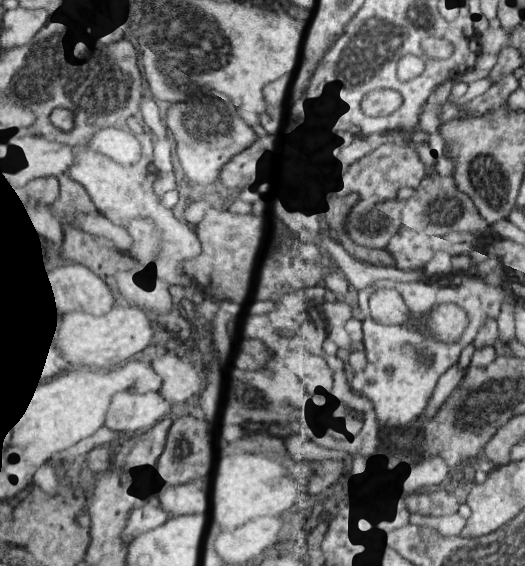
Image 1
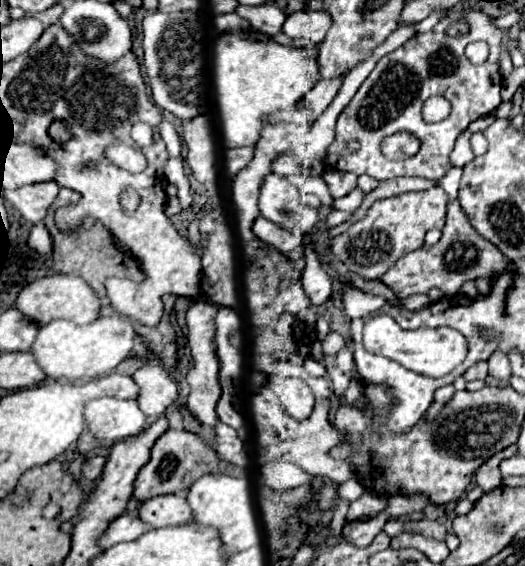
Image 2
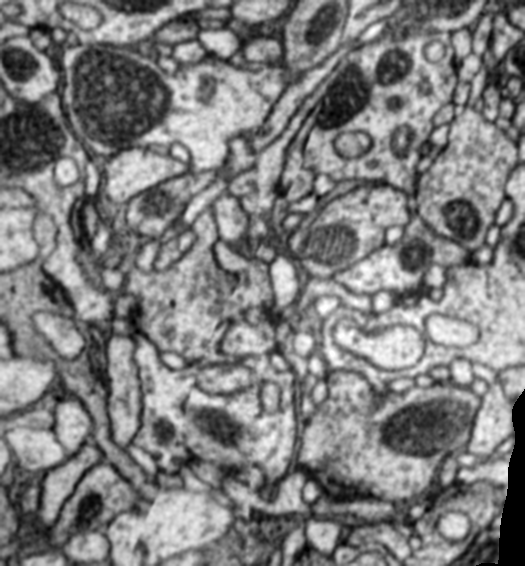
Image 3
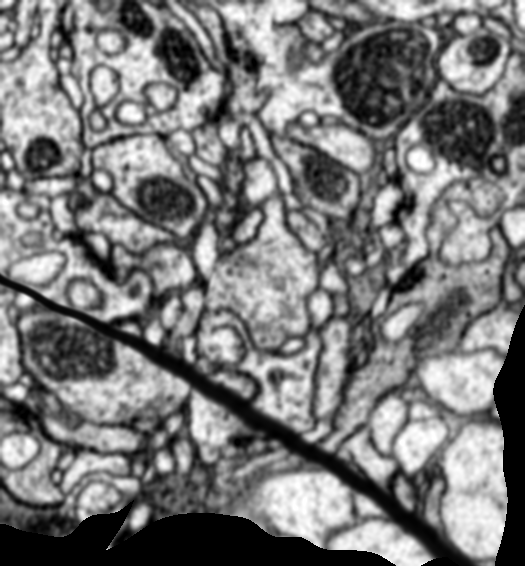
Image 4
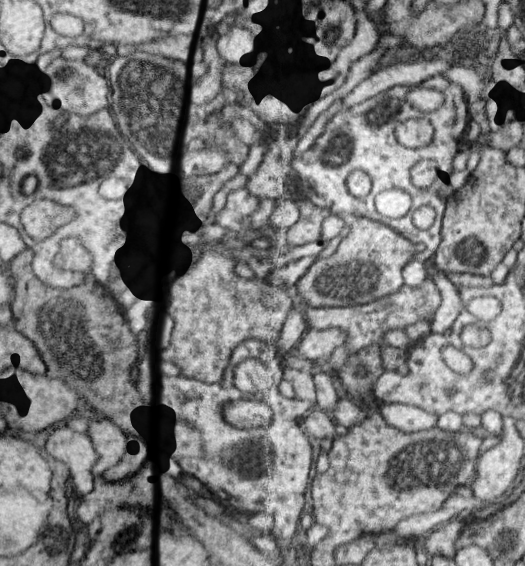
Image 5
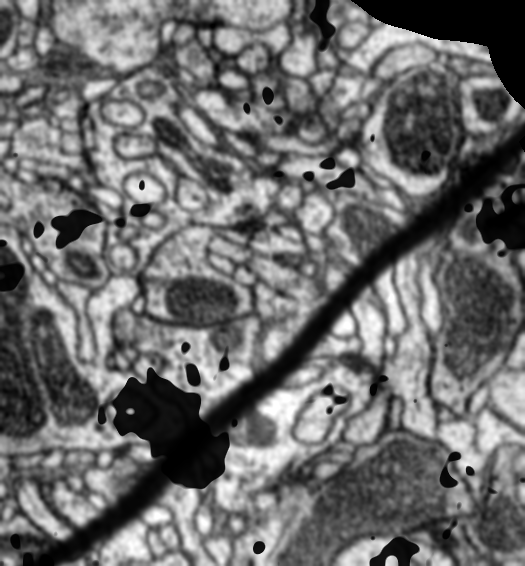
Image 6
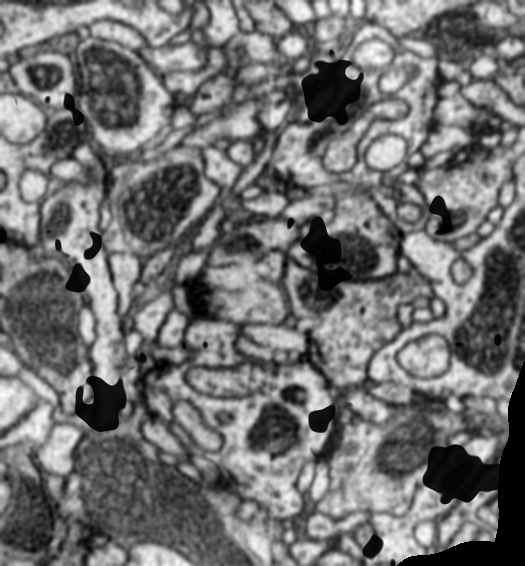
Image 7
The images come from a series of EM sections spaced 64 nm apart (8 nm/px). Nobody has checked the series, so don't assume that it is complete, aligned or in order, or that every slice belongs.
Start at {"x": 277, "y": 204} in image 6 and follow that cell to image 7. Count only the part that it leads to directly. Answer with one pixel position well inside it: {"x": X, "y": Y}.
{"x": 242, "y": 153}

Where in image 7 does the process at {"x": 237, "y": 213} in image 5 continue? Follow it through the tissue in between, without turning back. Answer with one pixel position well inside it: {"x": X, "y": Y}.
{"x": 220, "y": 169}

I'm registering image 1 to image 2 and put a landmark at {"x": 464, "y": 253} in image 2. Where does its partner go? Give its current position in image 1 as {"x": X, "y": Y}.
{"x": 441, "y": 209}

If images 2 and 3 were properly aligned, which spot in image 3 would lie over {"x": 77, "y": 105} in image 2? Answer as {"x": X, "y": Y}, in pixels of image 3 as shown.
{"x": 5, "y": 137}

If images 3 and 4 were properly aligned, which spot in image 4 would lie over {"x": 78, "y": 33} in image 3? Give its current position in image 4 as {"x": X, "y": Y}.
{"x": 426, "y": 13}

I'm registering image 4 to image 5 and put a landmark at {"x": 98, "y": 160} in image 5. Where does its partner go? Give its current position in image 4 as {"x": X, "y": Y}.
{"x": 440, "y": 134}

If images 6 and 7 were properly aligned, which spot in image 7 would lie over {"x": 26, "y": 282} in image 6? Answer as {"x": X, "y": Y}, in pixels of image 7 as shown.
{"x": 510, "y": 235}

